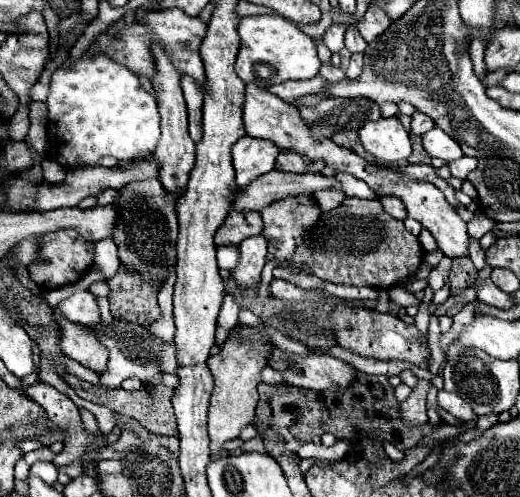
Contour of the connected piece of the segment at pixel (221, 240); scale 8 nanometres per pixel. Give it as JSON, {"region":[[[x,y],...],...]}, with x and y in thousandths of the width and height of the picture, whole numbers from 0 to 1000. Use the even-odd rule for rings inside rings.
{"region":[[[442,419],[435,447],[412,471],[412,487],[415,487],[415,495],[462,491],[469,479],[500,471],[504,459],[508,459],[508,451],[504,451],[500,427]]]}

